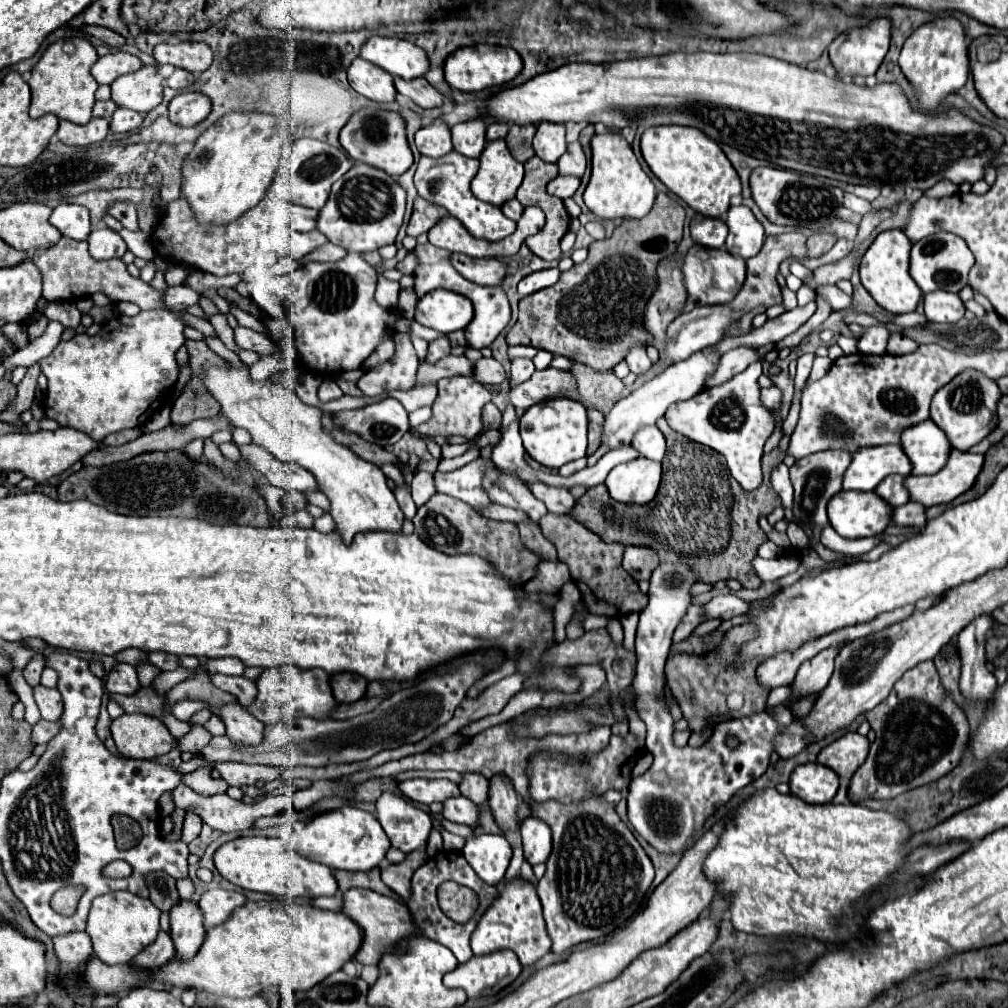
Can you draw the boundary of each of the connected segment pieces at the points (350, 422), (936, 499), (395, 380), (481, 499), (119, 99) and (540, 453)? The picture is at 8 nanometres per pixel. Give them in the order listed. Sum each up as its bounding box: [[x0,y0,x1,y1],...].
[[335,399,411,447],[905,449,983,507],[359,333,419,397],[433,457,495,513],[111,67,163,113],[519,399,587,469]]

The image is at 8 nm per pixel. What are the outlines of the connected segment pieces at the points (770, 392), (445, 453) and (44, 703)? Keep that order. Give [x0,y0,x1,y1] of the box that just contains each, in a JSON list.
[[761,387,781,409],[441,441,474,458],[33,685,63,721]]

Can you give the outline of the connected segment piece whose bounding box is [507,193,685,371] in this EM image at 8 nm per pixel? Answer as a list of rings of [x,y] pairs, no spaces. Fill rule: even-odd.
[[[659,193],[647,217],[629,221],[625,219],[609,239],[591,243],[589,257],[583,263],[573,265],[569,271],[561,273],[555,285],[541,289],[529,297],[523,297],[519,301],[519,319],[507,333],[507,343],[547,349],[555,355],[565,355],[569,359],[583,361],[599,371],[615,367],[621,359],[625,359],[627,351],[633,345],[647,345],[647,333],[643,331],[641,325],[643,307],[651,297],[651,291],[655,289],[655,267],[659,259],[673,255],[683,237],[683,221],[685,221],[685,209],[677,201],[669,199],[665,193]]]

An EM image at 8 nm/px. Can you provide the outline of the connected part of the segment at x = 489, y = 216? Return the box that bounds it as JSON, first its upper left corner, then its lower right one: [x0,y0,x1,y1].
[415,151,517,241]

